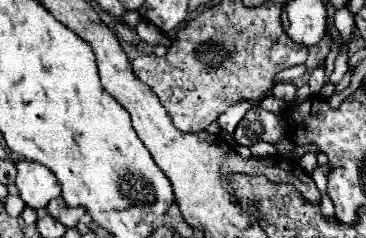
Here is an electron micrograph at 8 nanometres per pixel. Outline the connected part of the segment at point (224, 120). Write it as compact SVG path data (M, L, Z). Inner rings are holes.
M237 102L237 104L233 104L233 106L229 106L221 116L219 116L219 126L221 126L221 130L227 134L227 136L231 136L233 132L235 132L235 126L239 124L239 120L245 116L245 112L251 108L251 104L249 102Z

